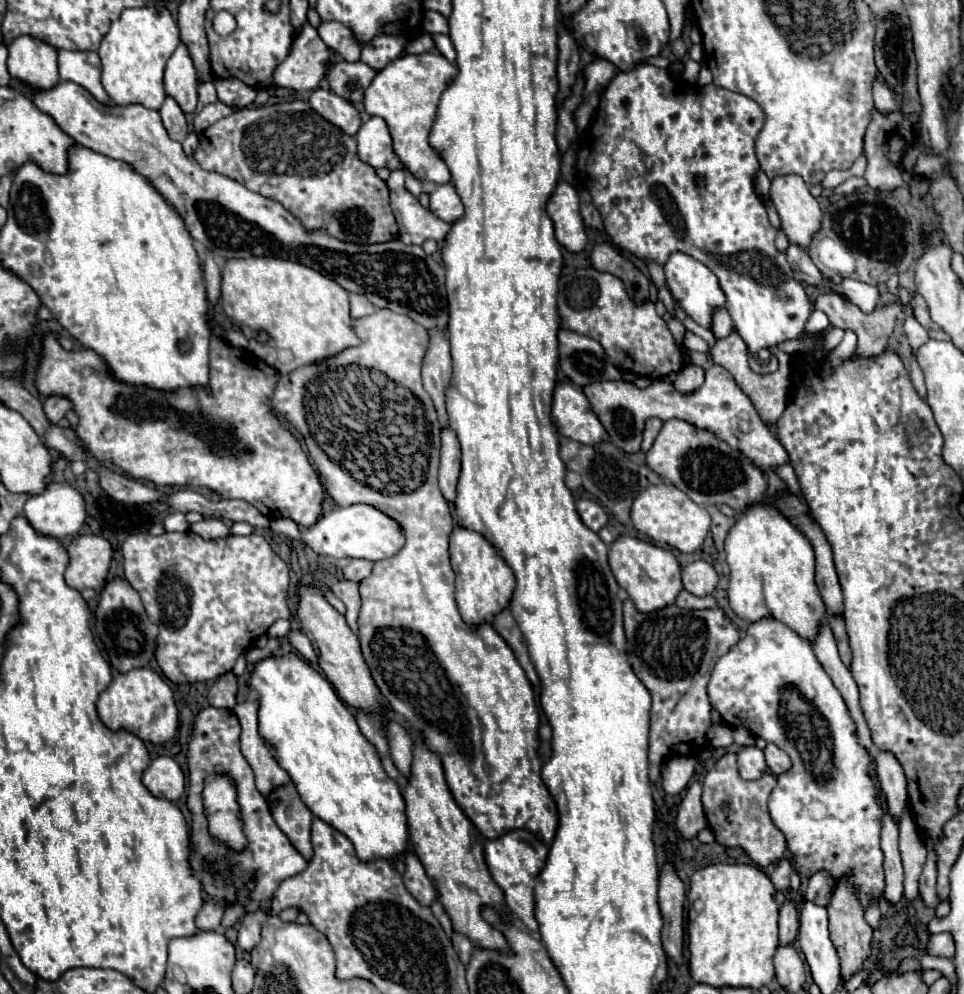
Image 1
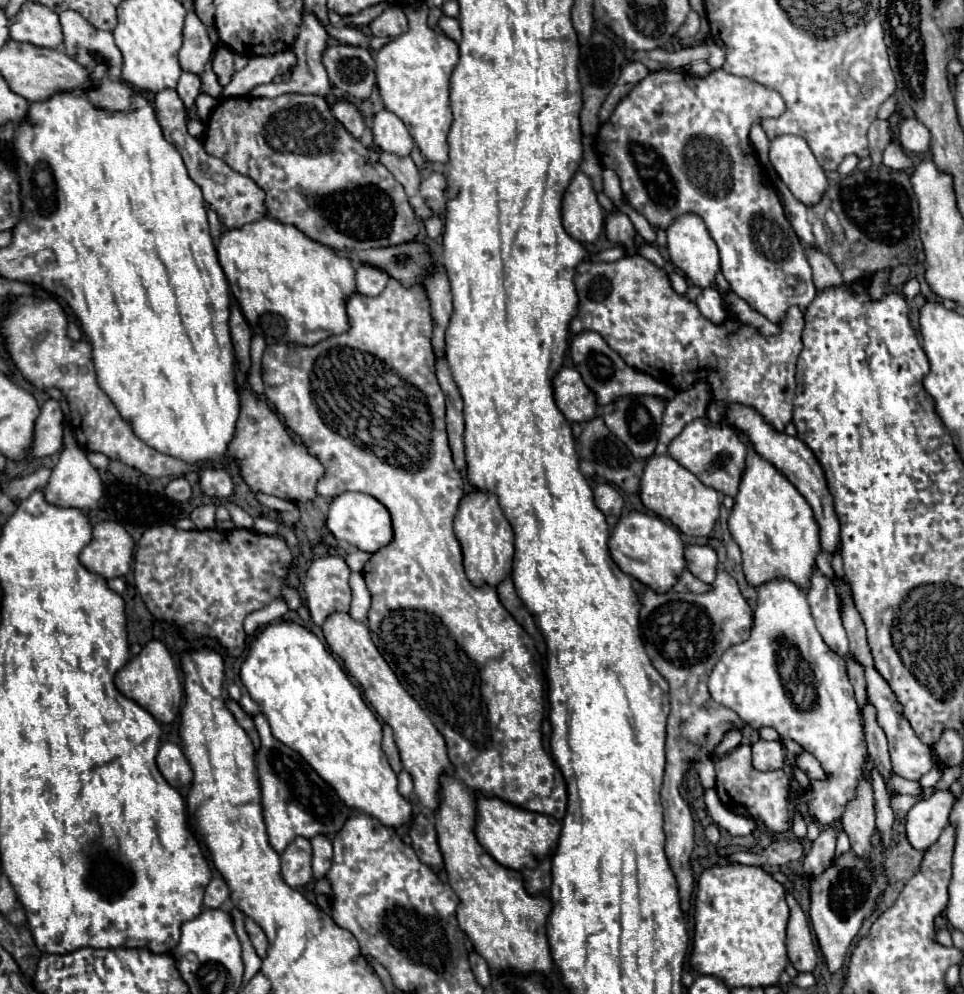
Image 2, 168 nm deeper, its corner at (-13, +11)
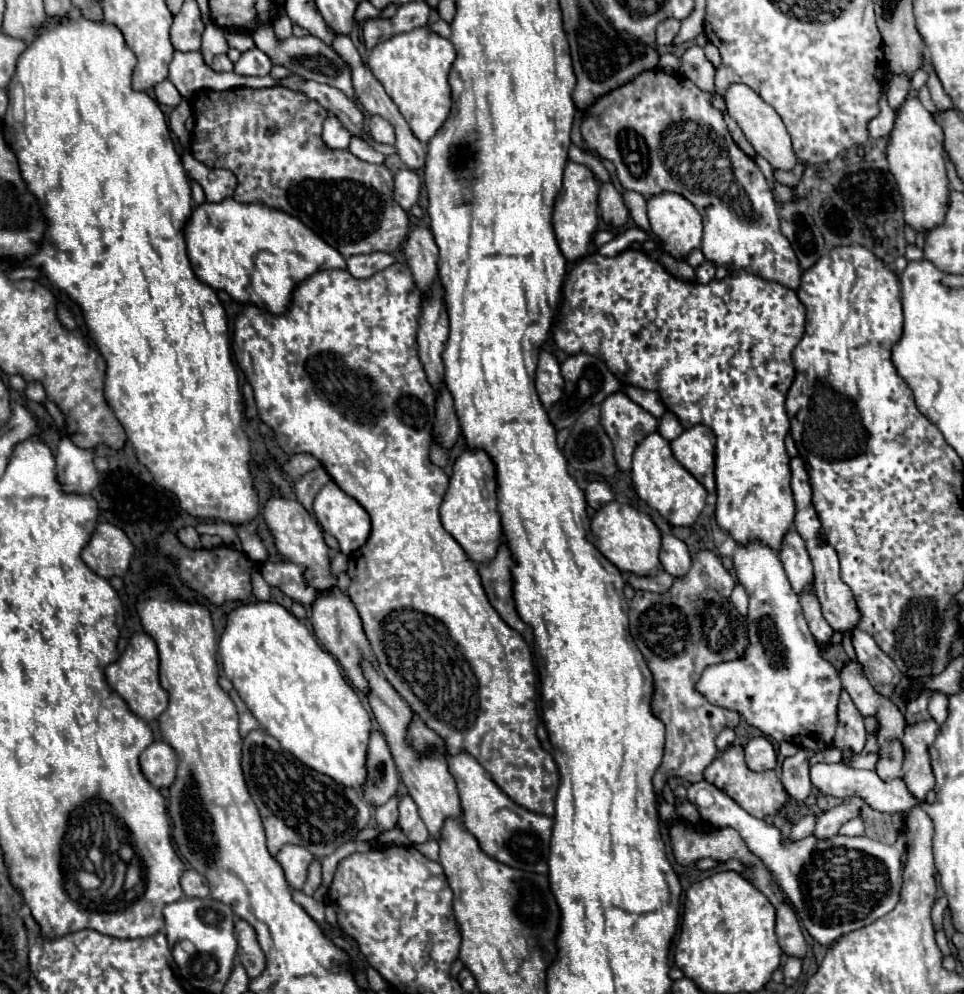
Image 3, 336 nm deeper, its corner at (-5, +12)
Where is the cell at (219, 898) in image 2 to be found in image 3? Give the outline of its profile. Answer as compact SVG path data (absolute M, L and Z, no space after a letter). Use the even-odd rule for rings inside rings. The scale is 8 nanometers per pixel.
M186 870L180 878L180 886L186 896L196 896L196 898L206 898L210 896L210 888L204 876L200 876L196 870Z

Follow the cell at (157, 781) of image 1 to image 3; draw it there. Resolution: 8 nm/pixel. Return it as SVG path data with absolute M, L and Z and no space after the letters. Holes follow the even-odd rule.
M154 742L140 754L140 770L154 788L168 788L176 776L178 758L170 744Z

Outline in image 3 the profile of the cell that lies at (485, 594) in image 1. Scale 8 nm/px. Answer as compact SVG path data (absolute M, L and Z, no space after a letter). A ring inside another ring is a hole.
M466 448L454 462L450 484L440 506L440 518L444 528L456 538L456 542L464 548L470 560L492 562L498 552L498 542L502 534L500 514L498 514L498 498L496 498L496 466L492 458L480 448Z

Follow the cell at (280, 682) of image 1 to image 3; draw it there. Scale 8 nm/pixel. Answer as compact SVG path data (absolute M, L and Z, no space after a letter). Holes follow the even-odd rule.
M256 600L254 604L242 604L238 606L236 610L232 610L228 616L226 616L226 626L224 626L224 632L220 636L220 642L218 642L218 654L220 654L220 660L222 660L222 668L224 668L224 674L226 678L234 684L236 692L240 694L240 698L246 702L248 710L254 714L254 718L260 722L260 726L270 734L274 736L280 746L284 750L288 750L290 754L294 754L300 762L306 762L306 766L334 778L336 782L344 784L344 786L362 786L364 780L366 780L366 768L364 768L364 762L366 762L366 746L368 746L368 738L370 738L370 716L368 712L364 710L364 706L360 704L360 698L358 694L348 686L348 682L344 680L338 664L334 662L334 656L330 652L326 652L318 642L316 642L316 636L292 614L288 612L284 606L280 606L278 602L262 602L262 600Z

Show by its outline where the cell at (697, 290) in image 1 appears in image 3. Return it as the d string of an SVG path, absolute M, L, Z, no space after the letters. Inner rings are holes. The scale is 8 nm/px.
M658 192L646 200L648 220L652 232L660 238L664 244L664 250L676 258L682 258L684 254L690 254L692 250L700 248L702 244L702 218L692 202L688 202L682 194L676 192Z

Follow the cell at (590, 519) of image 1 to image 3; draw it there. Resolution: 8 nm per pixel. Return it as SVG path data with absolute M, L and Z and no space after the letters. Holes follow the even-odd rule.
M598 480L588 484L588 488L586 488L586 502L588 502L588 506L592 510L598 510L598 508L602 508L604 504L608 504L612 500L614 500L614 494L608 488L608 484L598 482Z

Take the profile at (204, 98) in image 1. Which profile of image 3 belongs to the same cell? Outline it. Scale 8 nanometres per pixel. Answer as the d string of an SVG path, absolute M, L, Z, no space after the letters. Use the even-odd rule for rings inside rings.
M218 54L218 56L214 56L214 62L212 62L212 68L214 68L216 72L232 72L234 64L230 62L230 58L228 58L226 54Z

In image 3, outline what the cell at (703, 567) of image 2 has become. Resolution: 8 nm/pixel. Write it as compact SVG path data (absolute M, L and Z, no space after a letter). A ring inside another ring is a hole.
M664 534L662 550L660 550L660 564L662 564L662 570L666 570L670 576L674 576L674 578L684 576L692 566L686 544L682 540L678 540L676 536Z

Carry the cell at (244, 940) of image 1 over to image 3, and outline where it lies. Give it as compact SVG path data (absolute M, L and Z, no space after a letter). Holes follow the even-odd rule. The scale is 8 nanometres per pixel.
M238 920L236 934L238 934L238 958L244 964L248 976L258 978L258 974L262 974L262 970L266 968L266 956L260 950L254 928L248 922Z

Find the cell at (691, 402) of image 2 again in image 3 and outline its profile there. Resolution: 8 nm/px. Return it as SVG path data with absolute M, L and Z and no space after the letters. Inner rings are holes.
M666 412L666 414L662 416L660 424L658 424L658 432L662 434L662 438L666 438L666 440L672 442L674 438L678 438L678 436L684 432L684 428L682 428L682 424L678 422L678 418L676 418L674 414Z

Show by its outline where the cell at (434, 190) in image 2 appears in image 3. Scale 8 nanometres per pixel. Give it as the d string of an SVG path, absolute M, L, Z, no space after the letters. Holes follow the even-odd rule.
M402 168L394 174L394 200L404 208L410 210L420 198L420 176L414 170Z

